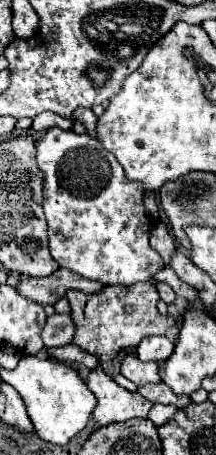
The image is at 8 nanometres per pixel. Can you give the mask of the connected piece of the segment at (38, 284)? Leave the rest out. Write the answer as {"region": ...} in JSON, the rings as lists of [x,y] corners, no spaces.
{"region":[[[59,268],[51,276],[45,278],[23,278],[17,290],[27,296],[29,300],[35,300],[43,306],[55,304],[59,298],[65,296],[67,290],[81,290],[81,292],[101,292],[107,284],[101,284],[97,280],[85,280],[83,276],[77,276],[75,272],[69,272],[67,268]]]}

